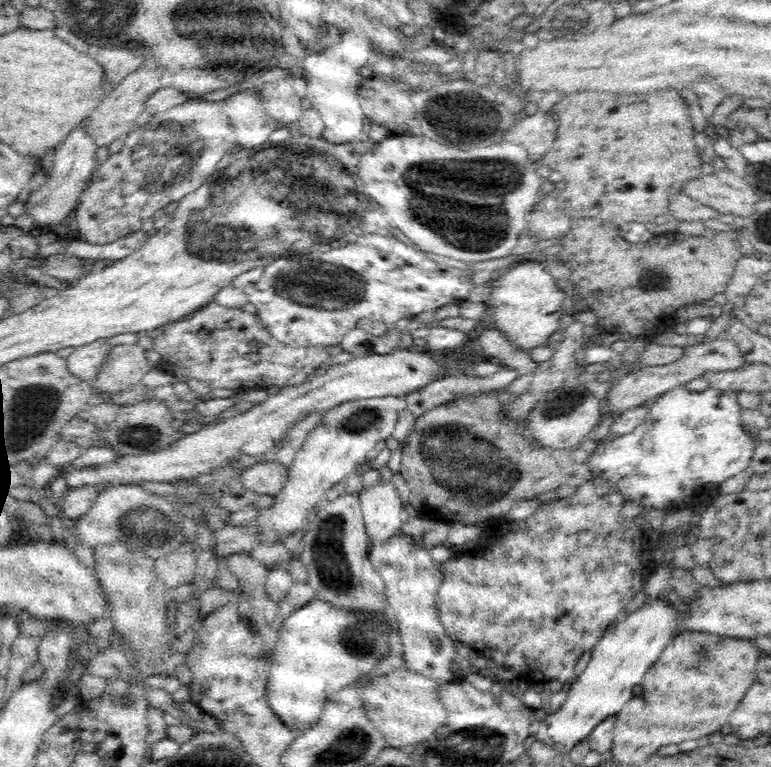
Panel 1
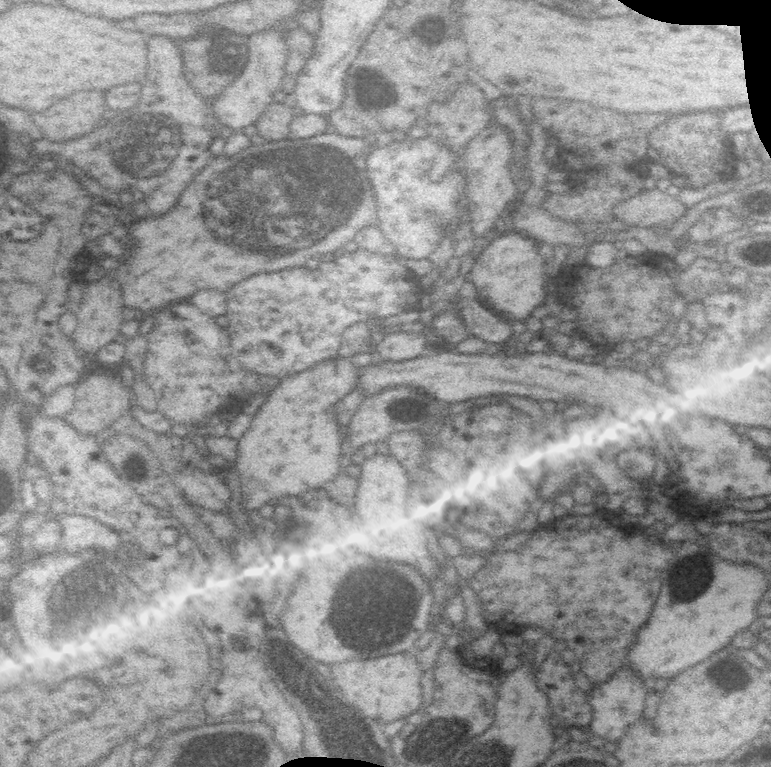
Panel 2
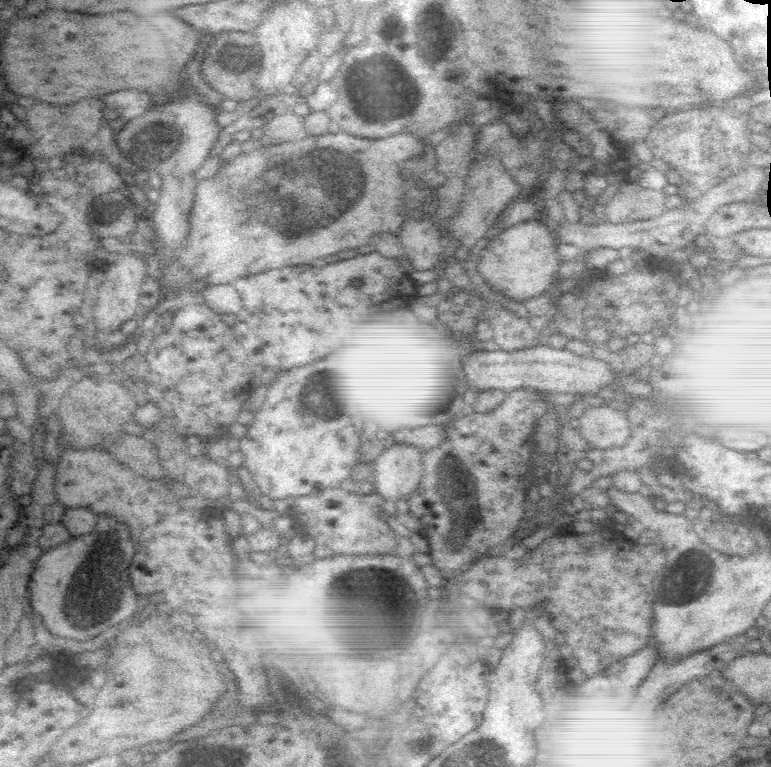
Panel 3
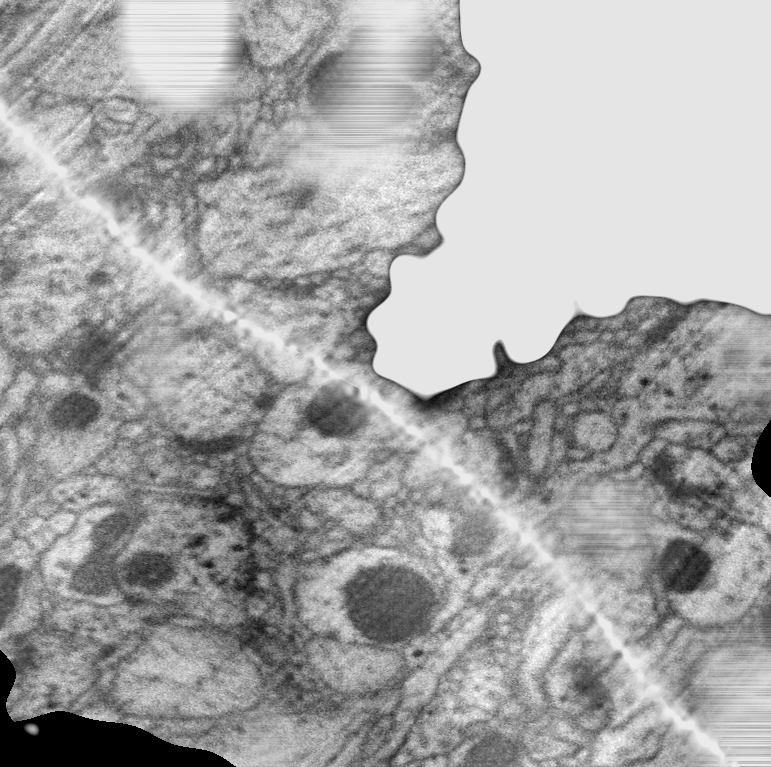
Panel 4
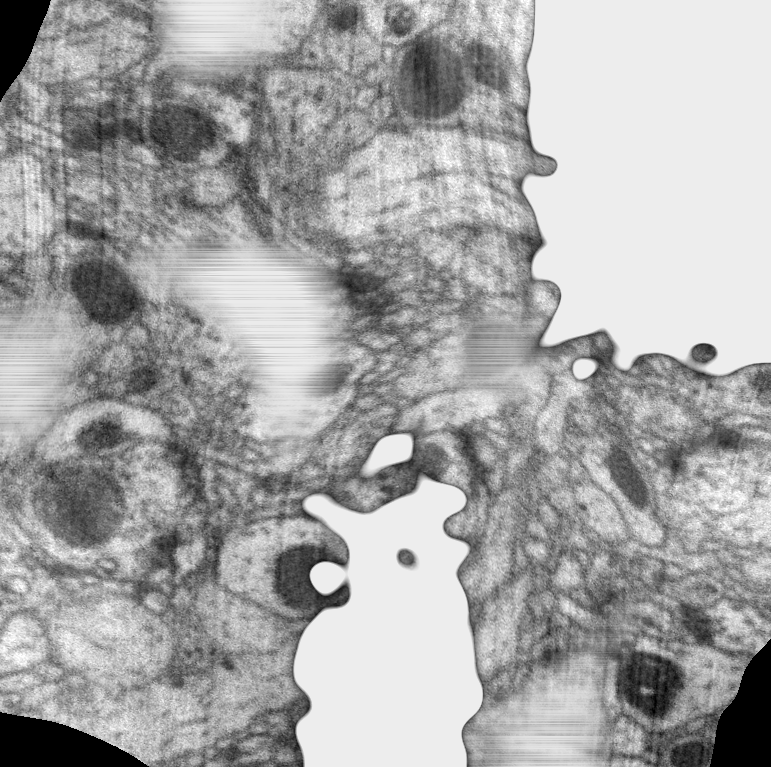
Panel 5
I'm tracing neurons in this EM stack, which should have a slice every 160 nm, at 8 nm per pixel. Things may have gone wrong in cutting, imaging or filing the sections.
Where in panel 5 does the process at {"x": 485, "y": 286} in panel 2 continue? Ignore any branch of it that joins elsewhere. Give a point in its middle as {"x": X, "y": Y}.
{"x": 552, "y": 291}

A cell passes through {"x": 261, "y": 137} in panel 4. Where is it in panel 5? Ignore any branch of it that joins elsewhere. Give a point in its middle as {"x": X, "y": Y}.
{"x": 353, "y": 129}

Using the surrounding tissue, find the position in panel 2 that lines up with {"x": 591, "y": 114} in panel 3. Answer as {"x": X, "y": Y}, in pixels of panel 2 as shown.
{"x": 581, "y": 118}

